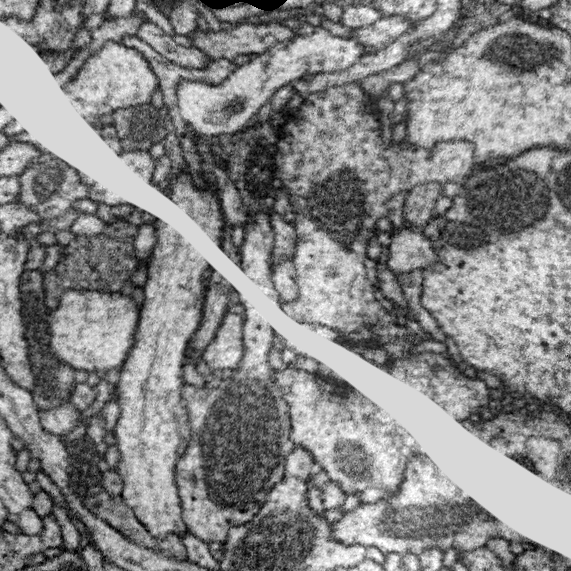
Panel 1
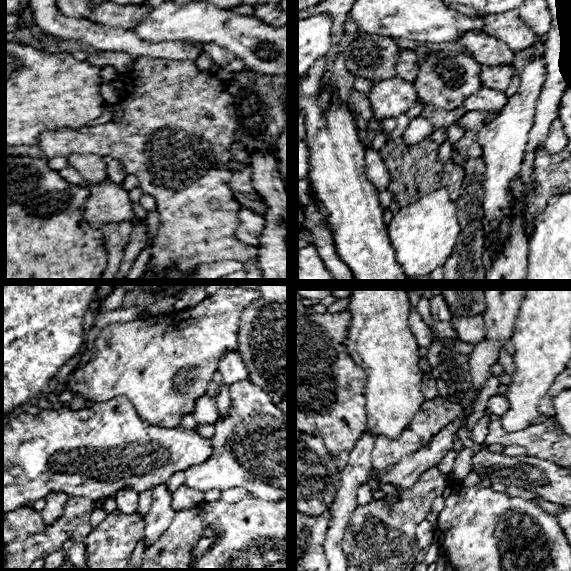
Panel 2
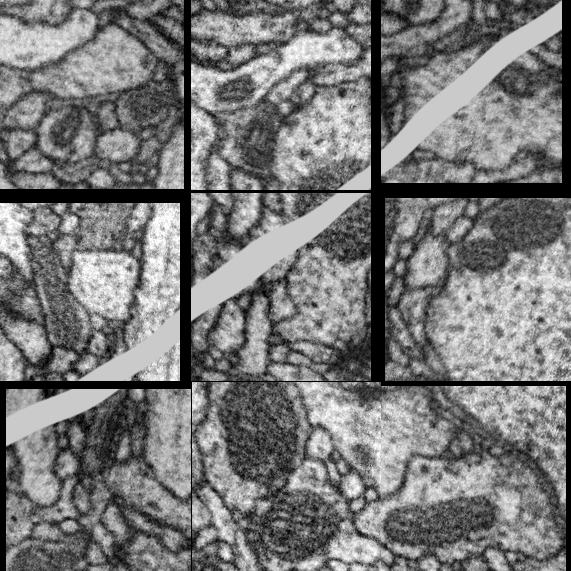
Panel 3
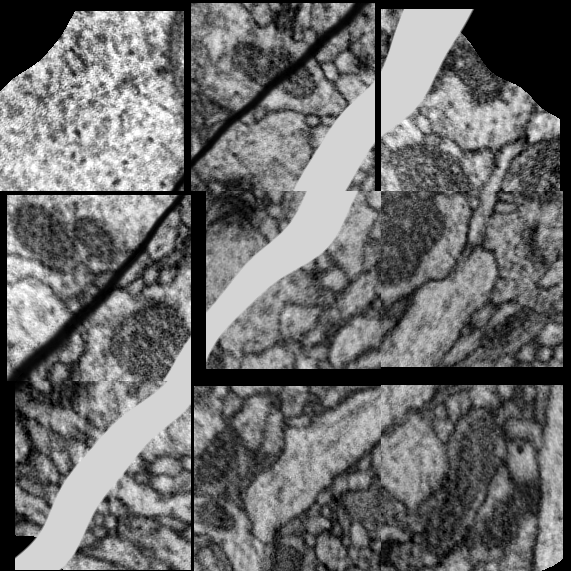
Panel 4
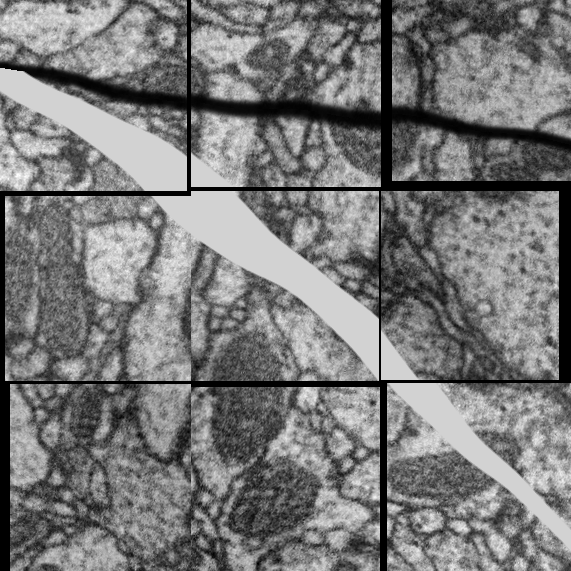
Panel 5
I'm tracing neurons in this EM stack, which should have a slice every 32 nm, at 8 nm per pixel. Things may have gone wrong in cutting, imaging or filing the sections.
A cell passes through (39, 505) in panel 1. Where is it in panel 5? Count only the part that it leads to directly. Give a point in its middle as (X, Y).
(51, 432)

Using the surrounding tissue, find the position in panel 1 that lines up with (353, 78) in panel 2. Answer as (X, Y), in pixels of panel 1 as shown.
(161, 145)

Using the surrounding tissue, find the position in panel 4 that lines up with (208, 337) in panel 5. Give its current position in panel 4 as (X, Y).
(391, 302)

